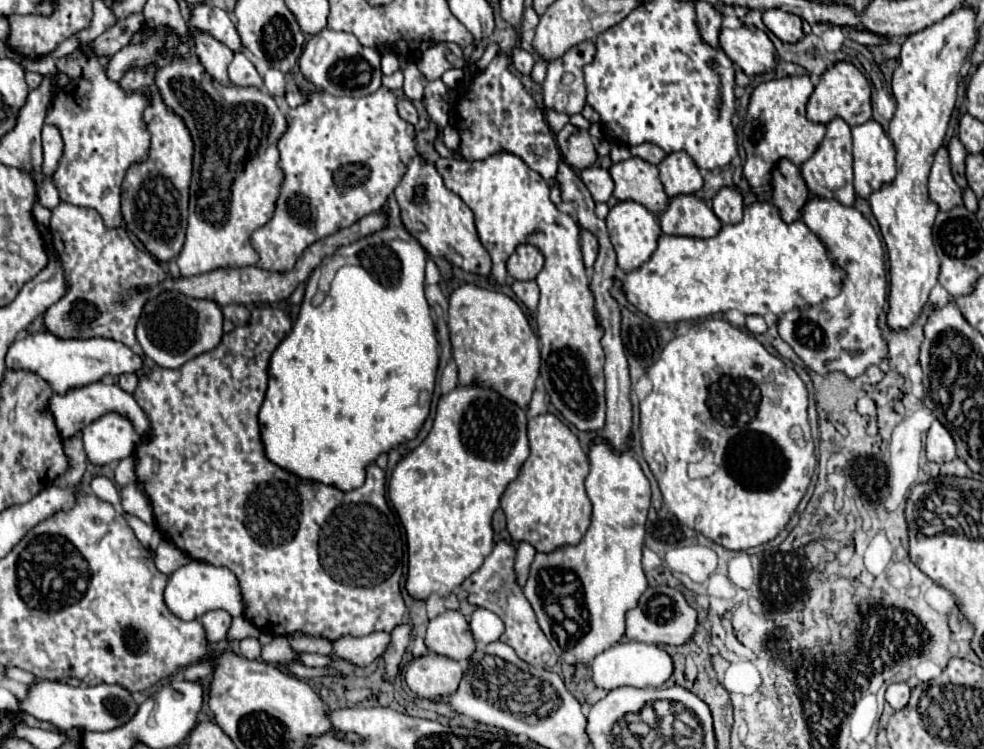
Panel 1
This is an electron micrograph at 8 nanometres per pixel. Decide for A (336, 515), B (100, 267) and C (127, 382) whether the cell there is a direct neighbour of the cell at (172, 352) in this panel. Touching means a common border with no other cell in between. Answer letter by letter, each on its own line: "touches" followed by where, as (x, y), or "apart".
A: touches (186, 360)
B: touches (140, 316)
C: apart

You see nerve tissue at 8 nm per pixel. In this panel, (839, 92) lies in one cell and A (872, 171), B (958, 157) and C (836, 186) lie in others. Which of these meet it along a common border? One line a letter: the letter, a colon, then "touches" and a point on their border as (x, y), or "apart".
A: touches (862, 122)
B: apart
C: touches (841, 118)

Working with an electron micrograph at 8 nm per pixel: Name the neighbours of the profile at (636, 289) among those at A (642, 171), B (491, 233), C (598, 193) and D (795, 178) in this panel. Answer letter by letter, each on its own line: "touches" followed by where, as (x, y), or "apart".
A: apart
B: apart
C: apart
D: touches (780, 214)

